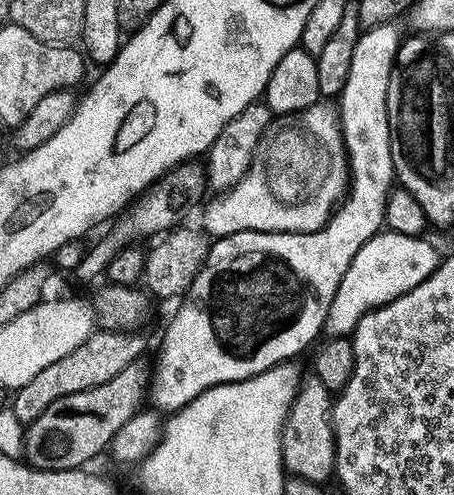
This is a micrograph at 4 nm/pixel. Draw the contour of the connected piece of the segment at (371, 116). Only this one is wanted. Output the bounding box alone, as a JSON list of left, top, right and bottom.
[151,22,403,413]

